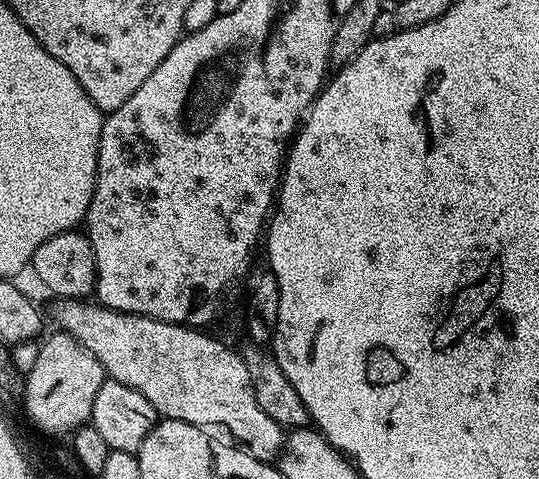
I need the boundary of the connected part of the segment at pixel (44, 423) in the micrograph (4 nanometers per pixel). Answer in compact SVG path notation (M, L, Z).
M55 330L47 341L39 344L37 363L33 370L25 373L25 391L21 400L27 403L28 418L41 431L51 436L66 437L90 421L93 401L97 399L97 390L101 390L104 379L101 362L97 362L97 358L93 358L77 338Z

